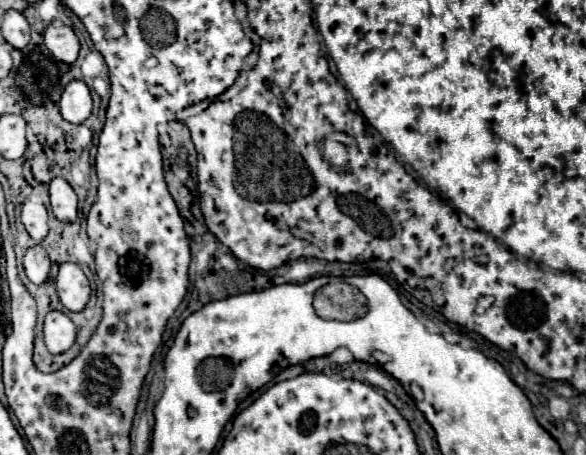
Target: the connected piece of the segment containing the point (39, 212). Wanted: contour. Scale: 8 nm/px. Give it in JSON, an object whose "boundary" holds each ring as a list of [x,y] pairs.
{"boundary":[[[26,200],[22,204],[22,222],[28,230],[28,234],[36,240],[42,242],[48,234],[48,212],[42,202],[32,202]]]}

